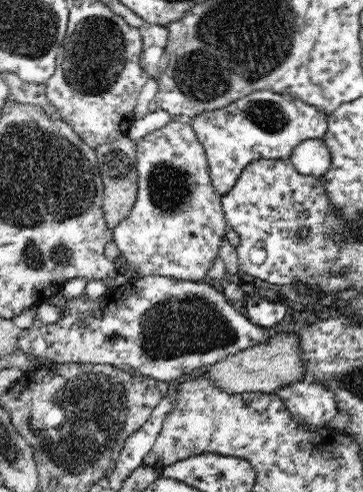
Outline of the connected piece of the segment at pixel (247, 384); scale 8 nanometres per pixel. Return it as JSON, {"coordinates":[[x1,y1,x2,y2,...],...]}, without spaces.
{"coordinates":[[282,332,264,344,256,344,211,365,205,376,228,394,272,393,284,385,304,380,305,365,299,353,299,338]]}

